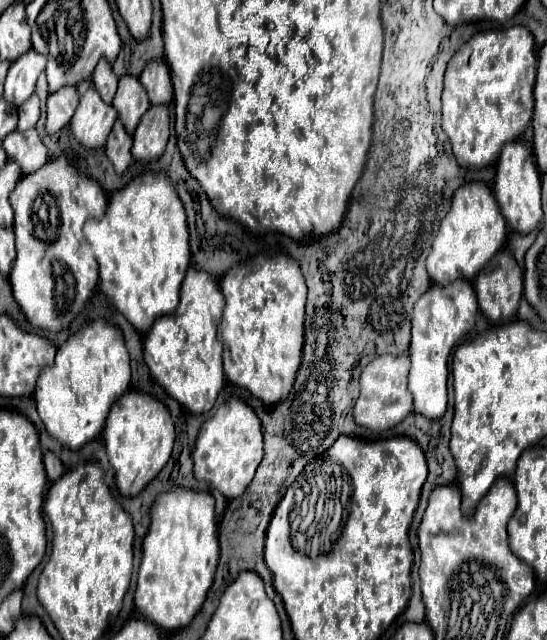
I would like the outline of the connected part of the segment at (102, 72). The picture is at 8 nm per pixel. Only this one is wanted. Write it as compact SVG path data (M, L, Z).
M100 60L100 64L96 66L96 72L92 76L96 90L100 92L104 102L112 102L112 96L116 94L116 86L118 86L118 76L112 72L112 66L106 60Z

